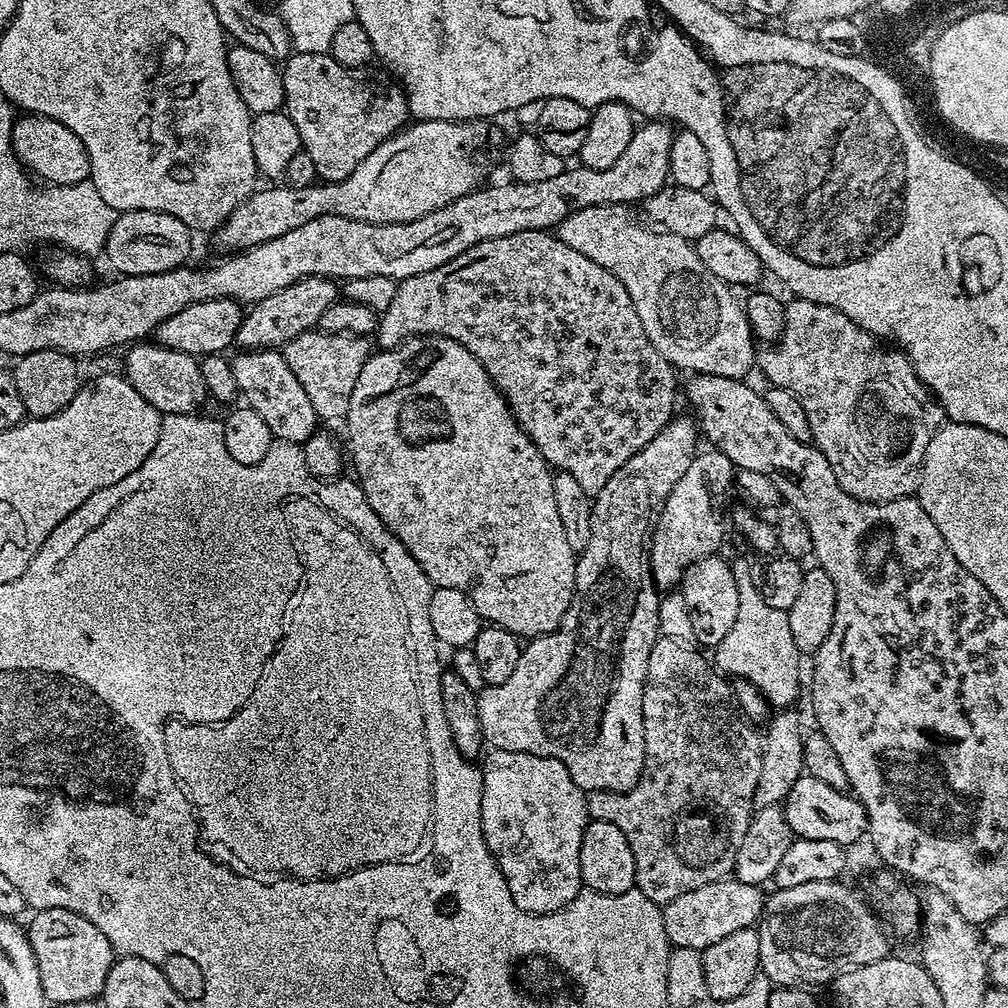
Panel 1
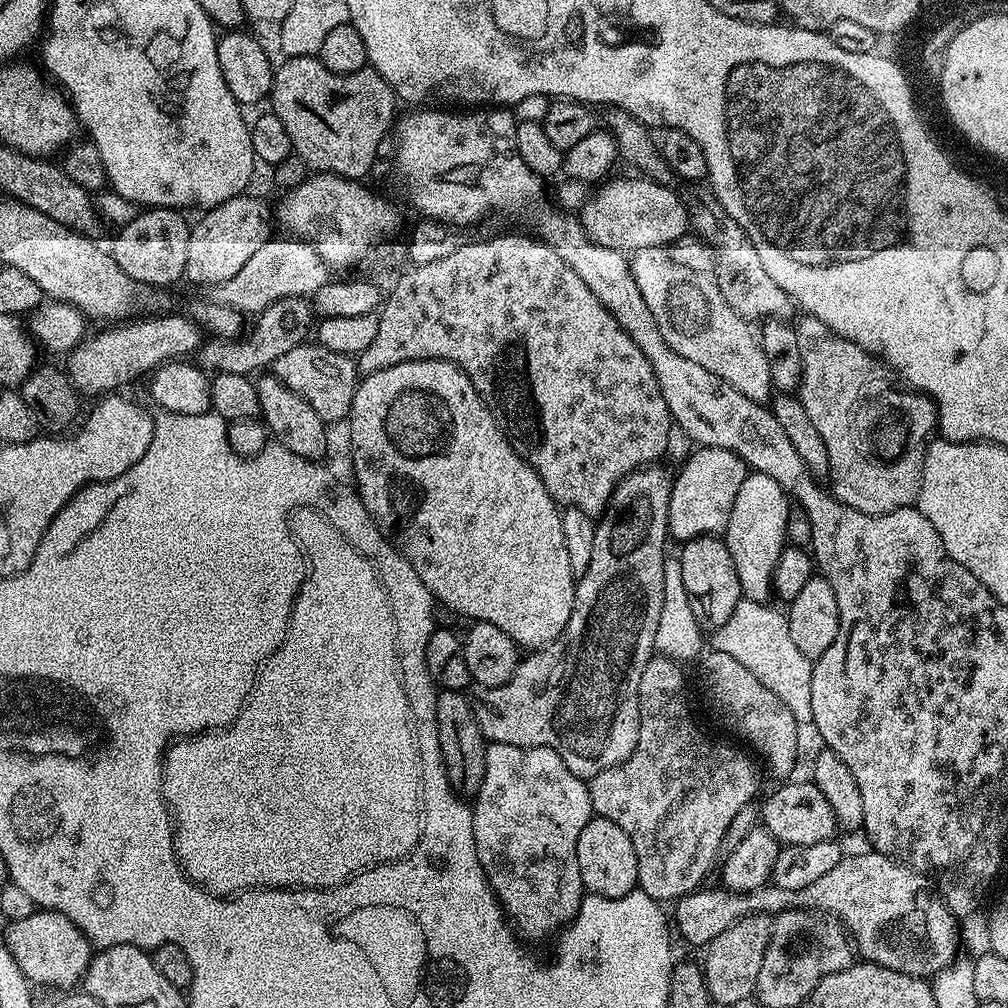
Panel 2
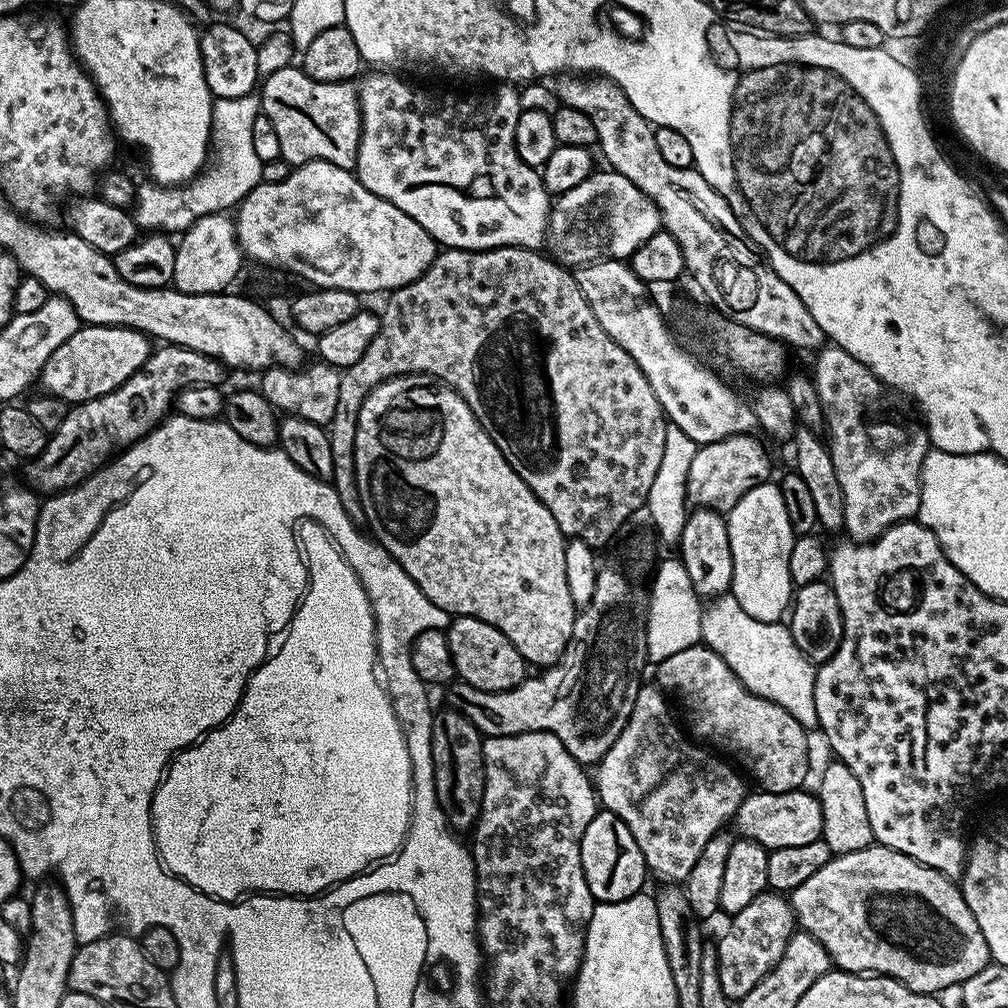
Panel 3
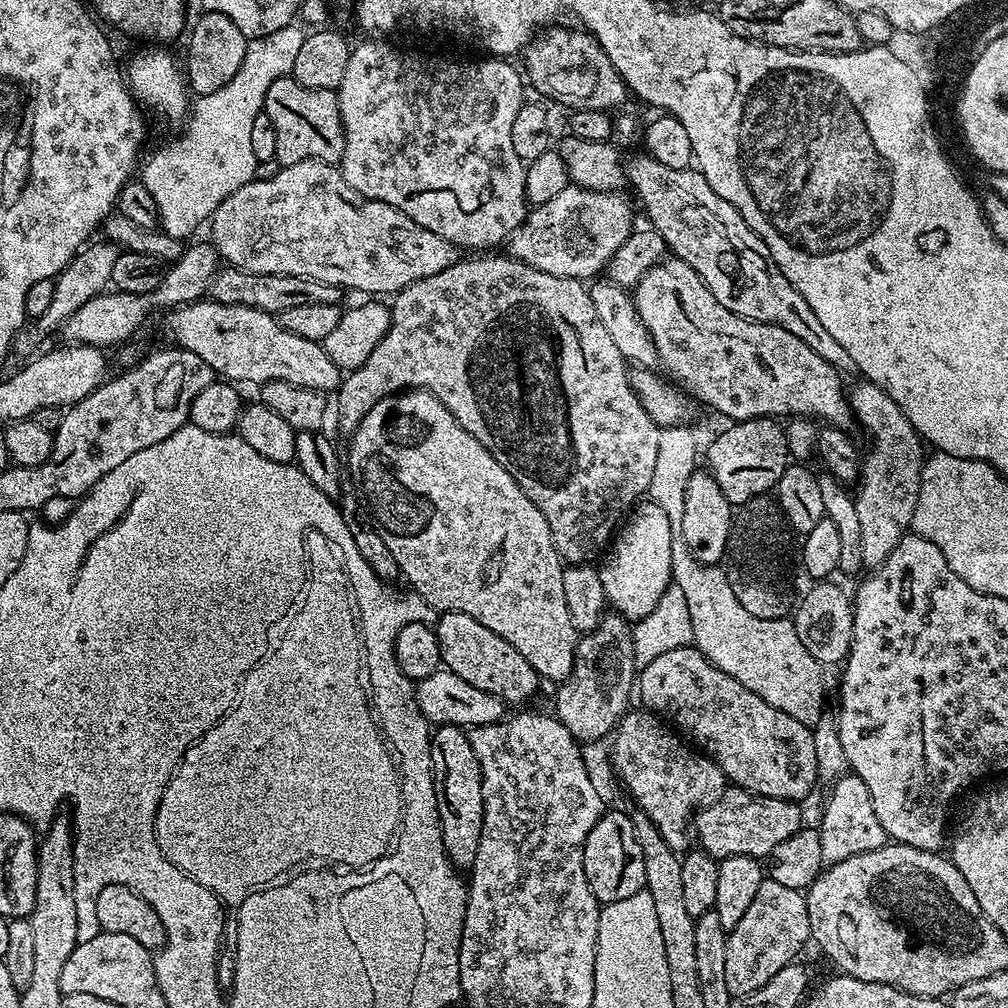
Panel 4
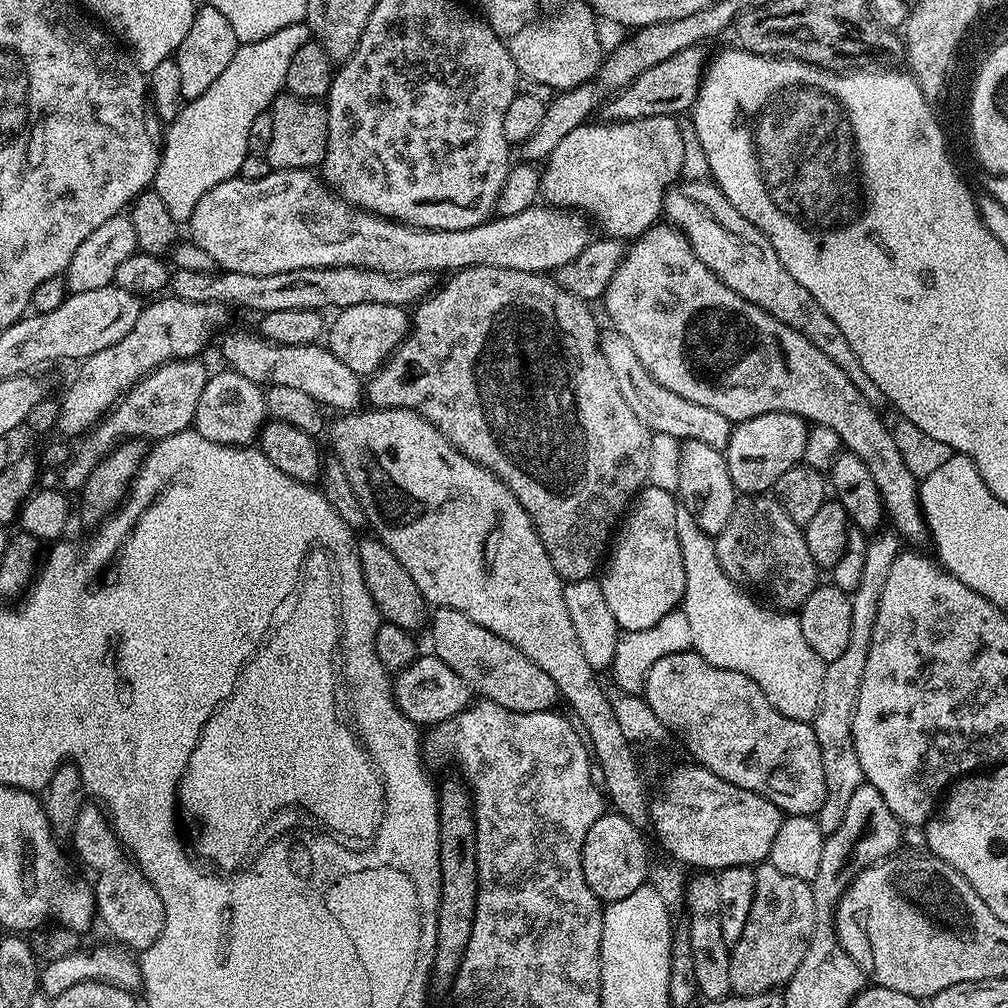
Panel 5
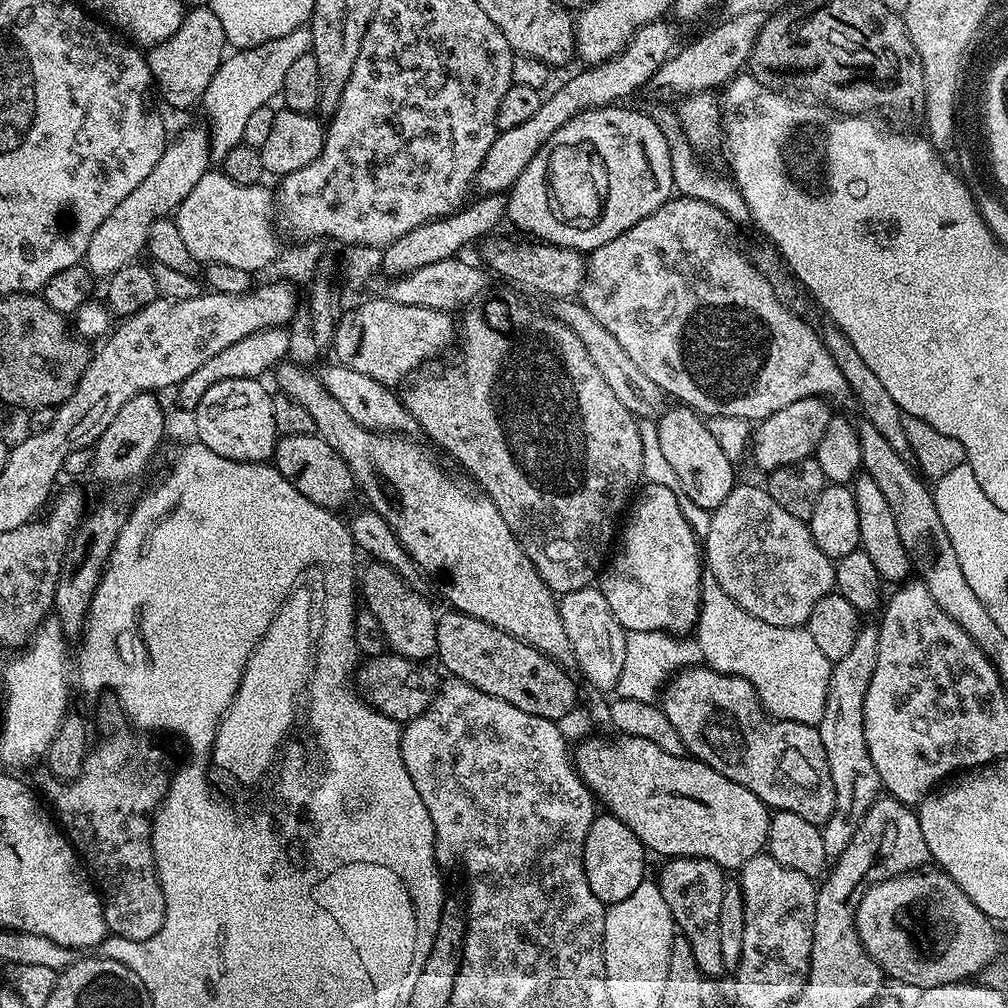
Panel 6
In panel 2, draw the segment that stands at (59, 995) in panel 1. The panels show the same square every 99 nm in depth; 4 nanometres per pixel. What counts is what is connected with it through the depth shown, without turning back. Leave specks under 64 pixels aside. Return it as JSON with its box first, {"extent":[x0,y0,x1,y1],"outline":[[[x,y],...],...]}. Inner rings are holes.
{"extent":[3,910,94,990],"outline":[[[37,910],[26,918],[8,920],[6,926],[8,926],[8,929],[4,932],[3,947],[10,950],[18,970],[22,970],[22,974],[33,985],[45,984],[48,988],[56,987],[64,988],[60,990],[72,990],[83,981],[94,955],[94,945],[86,938],[86,934],[82,934],[82,930],[78,930],[78,926],[74,926],[74,922],[70,922],[70,918],[66,918],[66,914]]]}

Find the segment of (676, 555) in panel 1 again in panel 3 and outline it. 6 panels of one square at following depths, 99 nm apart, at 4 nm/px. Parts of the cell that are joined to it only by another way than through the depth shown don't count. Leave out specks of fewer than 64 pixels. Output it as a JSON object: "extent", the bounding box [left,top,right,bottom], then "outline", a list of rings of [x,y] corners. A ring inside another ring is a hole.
{"extent":[686,434,772,514],"outline":[[[752,434],[731,436],[699,445],[694,462],[690,465],[690,476],[686,478],[689,505],[712,508],[715,512],[727,514],[751,487],[767,481],[772,476],[772,460],[764,449],[765,441],[756,438]]]}

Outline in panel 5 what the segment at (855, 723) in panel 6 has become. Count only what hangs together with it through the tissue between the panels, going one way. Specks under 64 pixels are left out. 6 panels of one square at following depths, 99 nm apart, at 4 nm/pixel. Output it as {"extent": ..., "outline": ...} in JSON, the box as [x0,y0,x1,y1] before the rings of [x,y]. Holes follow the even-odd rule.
{"extent":[811,531,902,836],"outline":[[[877,531],[868,540],[862,579],[850,593],[850,643],[839,658],[827,661],[816,719],[811,721],[818,746],[822,750],[822,770],[826,774],[826,802],[822,802],[814,817],[824,836],[834,834],[834,830],[842,826],[842,818],[846,818],[846,809],[850,806],[850,797],[860,784],[865,783],[862,766],[858,766],[858,754],[854,750],[854,710],[858,702],[858,690],[862,686],[862,674],[866,674],[866,654],[870,654],[870,638],[874,630],[874,618],[878,618],[878,602],[882,602],[886,578],[890,578],[890,570],[902,551],[902,541],[895,531],[884,531]]]}

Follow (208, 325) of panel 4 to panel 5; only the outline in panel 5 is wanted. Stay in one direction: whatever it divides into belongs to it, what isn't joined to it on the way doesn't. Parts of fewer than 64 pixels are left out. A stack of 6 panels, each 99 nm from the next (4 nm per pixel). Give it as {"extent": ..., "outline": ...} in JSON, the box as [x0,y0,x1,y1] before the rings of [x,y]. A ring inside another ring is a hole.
{"extent":[220,332,366,414],"outline":[[[252,332],[223,333],[224,341],[220,344],[220,352],[224,355],[224,364],[233,372],[237,372],[250,382],[261,386],[290,386],[310,394],[325,409],[344,408],[345,413],[352,414],[366,396],[366,388],[362,378],[350,366],[338,362],[335,354],[323,343],[307,344],[306,346],[282,346],[271,344],[263,336]]]}

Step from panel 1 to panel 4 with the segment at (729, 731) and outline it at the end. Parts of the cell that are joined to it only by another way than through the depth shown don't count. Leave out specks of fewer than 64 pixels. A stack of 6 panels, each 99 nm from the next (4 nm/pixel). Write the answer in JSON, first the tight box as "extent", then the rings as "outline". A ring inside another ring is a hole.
{"extent":[612,710,726,854],"outline":[[[647,710],[639,711],[629,711],[615,729],[612,764],[624,775],[636,799],[635,807],[654,822],[666,846],[680,854],[689,847],[688,836],[690,840],[690,829],[698,809],[723,792],[726,781],[722,770],[709,756],[681,739],[661,717]]]}

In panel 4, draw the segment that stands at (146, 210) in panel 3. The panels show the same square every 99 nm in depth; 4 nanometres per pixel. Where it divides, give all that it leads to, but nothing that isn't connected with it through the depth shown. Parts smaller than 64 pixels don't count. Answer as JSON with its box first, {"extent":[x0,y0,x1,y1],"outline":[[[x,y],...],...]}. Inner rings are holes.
{"extent":[142,78,256,241],"outline":[[[230,78],[226,86],[214,90],[214,94],[196,96],[191,101],[190,111],[183,125],[184,133],[177,140],[169,142],[165,148],[160,148],[148,161],[142,164],[142,179],[146,190],[158,206],[159,227],[170,238],[187,241],[200,227],[207,225],[212,219],[214,210],[238,190],[238,186],[246,186],[255,179],[256,159],[254,149],[250,146],[250,129],[254,122],[253,116],[244,116],[244,80]]]}

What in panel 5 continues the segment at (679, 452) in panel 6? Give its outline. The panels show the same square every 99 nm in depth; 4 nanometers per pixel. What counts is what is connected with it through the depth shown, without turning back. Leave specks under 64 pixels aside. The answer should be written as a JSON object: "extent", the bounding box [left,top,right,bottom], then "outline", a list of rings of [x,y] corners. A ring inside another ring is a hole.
{"extent":[678,441,738,537],"outline":[[[683,441],[678,462],[678,500],[683,511],[689,512],[696,525],[703,530],[705,537],[716,537],[726,522],[730,522],[737,499],[738,493],[730,478],[724,452],[714,450],[714,446],[706,446],[706,442]]]}

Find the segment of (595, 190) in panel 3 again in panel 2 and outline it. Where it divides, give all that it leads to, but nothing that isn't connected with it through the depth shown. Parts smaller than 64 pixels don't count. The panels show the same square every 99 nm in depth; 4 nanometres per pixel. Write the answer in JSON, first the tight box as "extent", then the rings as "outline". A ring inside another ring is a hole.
{"extent":[578,179,689,254],"outline":[[[609,179],[601,183],[579,209],[578,219],[584,233],[598,246],[635,254],[647,248],[671,246],[689,231],[688,205],[681,197],[679,200],[666,185],[660,184],[664,182],[636,179],[640,180]]]}

